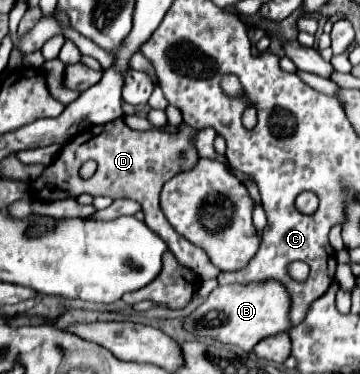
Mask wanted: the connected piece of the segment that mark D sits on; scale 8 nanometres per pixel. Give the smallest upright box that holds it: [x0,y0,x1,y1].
[31,118,219,280]

